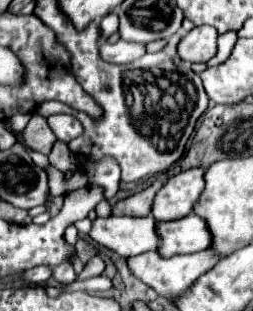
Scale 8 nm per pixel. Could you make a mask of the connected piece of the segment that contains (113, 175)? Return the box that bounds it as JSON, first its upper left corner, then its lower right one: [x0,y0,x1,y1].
[79,159,119,199]

